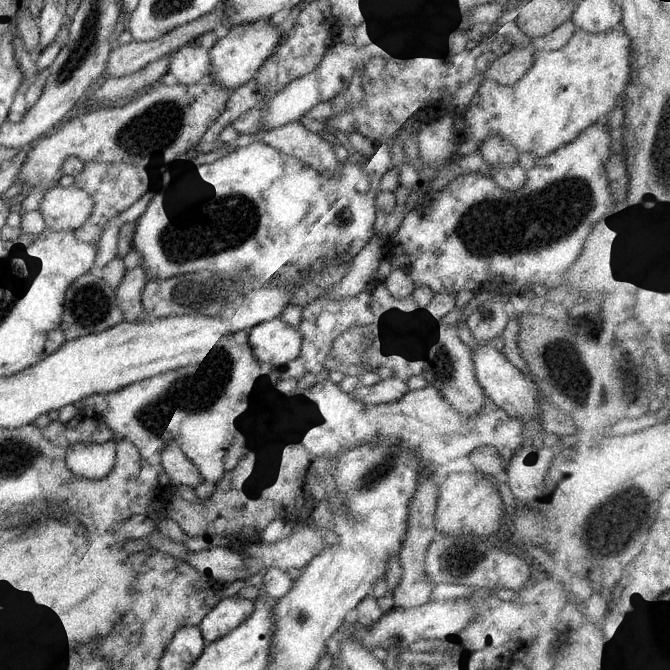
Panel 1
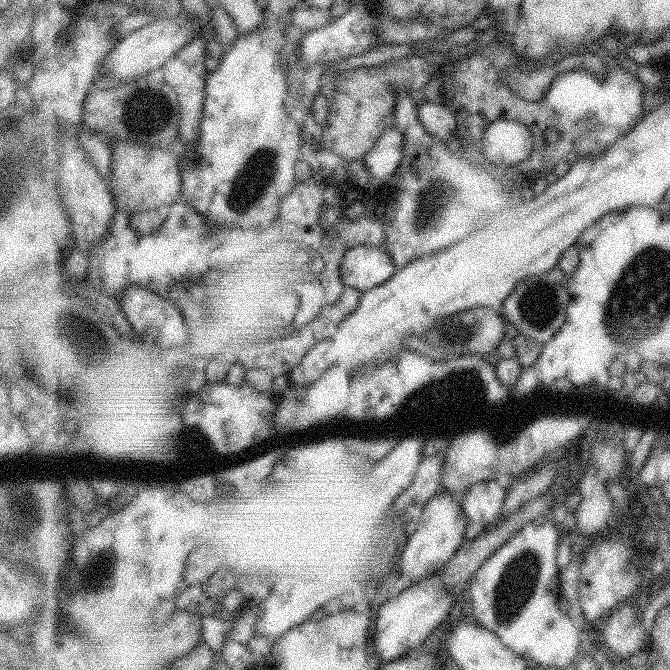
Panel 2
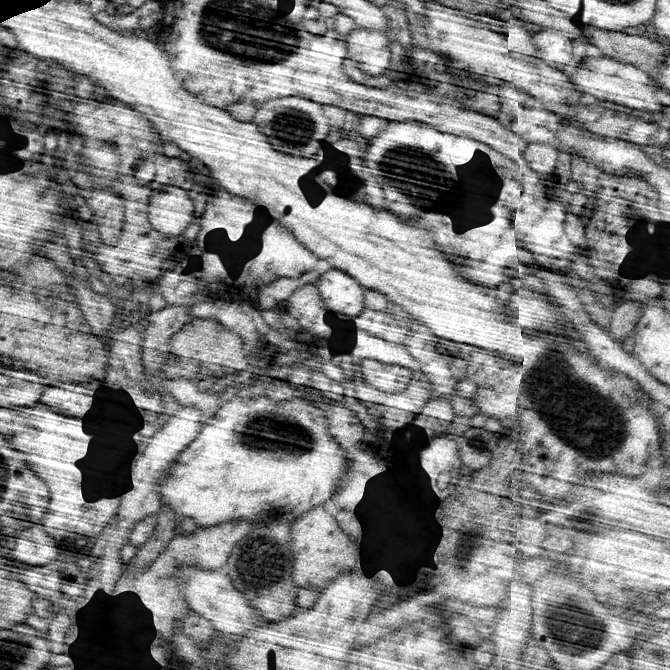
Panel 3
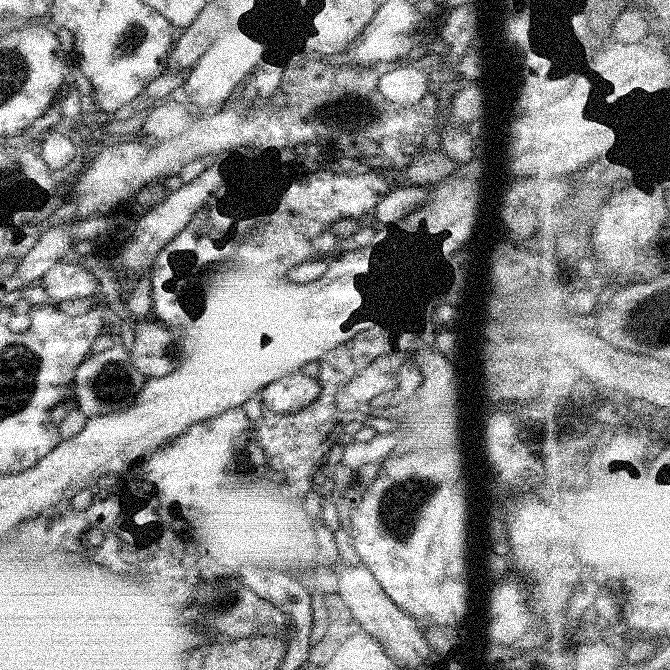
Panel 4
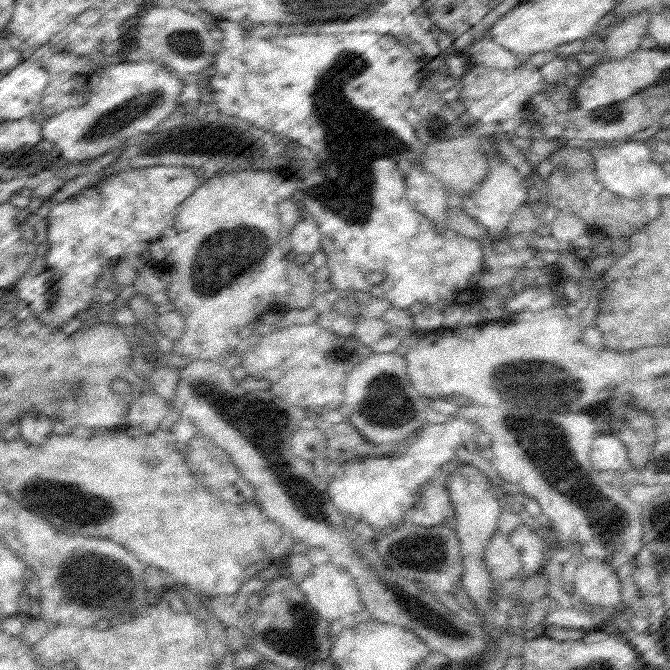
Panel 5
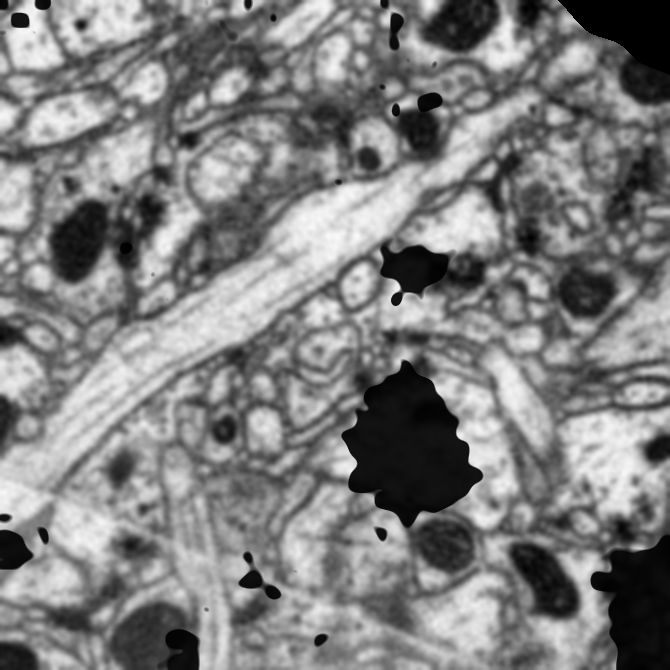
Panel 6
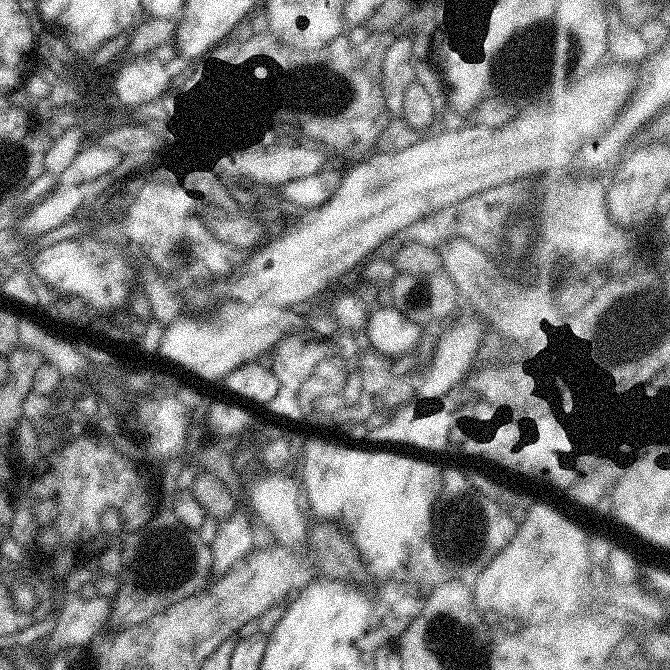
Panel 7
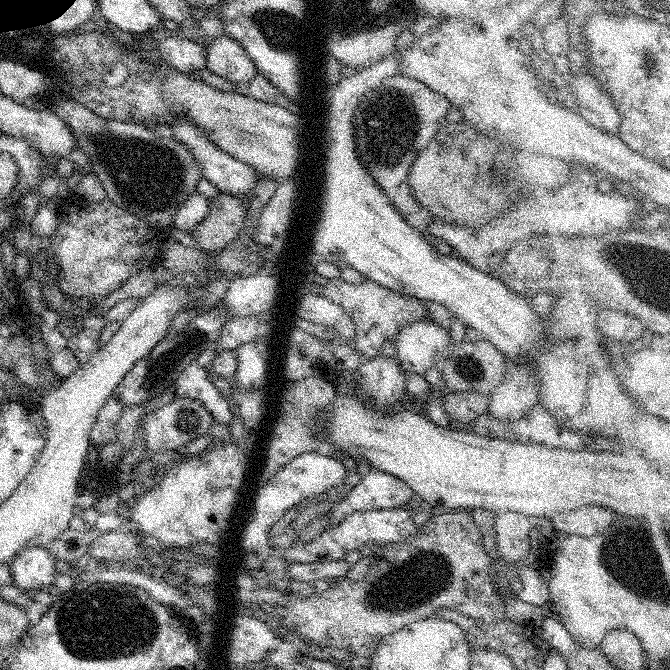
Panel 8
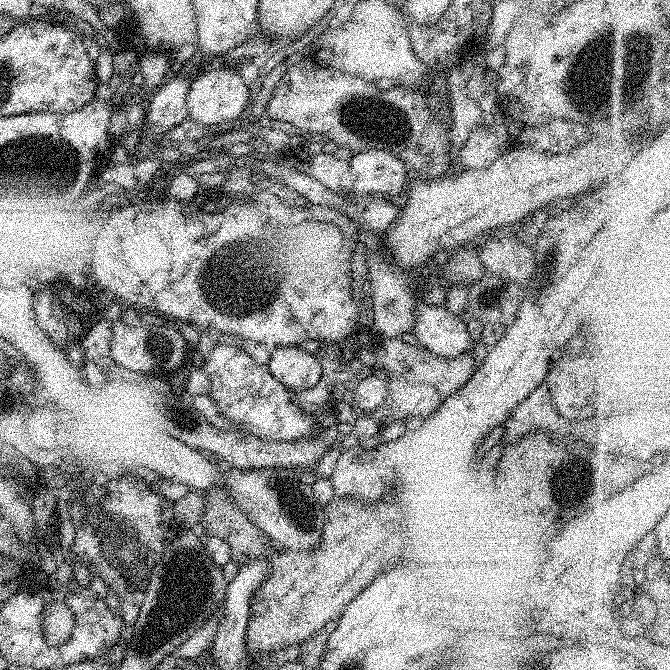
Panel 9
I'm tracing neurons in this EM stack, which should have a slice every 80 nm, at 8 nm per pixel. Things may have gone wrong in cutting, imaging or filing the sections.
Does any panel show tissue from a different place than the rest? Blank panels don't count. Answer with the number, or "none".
5

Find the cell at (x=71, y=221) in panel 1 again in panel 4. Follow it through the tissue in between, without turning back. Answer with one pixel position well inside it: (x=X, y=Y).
(x=65, y=283)

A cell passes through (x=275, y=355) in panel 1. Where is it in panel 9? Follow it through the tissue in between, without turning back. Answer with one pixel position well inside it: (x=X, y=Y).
(x=295, y=367)

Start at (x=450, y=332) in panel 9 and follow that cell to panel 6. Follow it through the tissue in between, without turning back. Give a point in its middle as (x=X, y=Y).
(x=265, y=433)

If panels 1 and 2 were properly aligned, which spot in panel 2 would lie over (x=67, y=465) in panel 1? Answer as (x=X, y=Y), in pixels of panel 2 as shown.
(x=532, y=128)

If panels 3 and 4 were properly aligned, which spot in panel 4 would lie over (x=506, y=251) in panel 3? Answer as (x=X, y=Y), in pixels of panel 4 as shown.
(x=317, y=229)

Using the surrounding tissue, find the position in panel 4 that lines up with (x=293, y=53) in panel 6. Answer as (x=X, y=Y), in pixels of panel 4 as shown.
(x=93, y=244)

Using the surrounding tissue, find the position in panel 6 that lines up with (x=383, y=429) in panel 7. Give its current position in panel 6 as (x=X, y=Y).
(x=339, y=422)

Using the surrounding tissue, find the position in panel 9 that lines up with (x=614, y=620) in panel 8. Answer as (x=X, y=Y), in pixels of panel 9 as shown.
(x=552, y=31)

